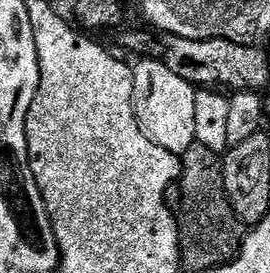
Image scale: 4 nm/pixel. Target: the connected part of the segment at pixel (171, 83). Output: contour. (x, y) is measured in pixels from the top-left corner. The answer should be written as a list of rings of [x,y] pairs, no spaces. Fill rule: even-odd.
[[[139,60],[136,63],[131,75],[133,76],[133,108],[137,124],[141,132],[145,132],[145,136],[153,140],[153,144],[157,144],[157,148],[165,148],[165,152],[182,156],[188,148],[196,145],[197,127],[193,125],[196,87],[181,80],[181,76],[169,72],[165,64],[150,60]]]

